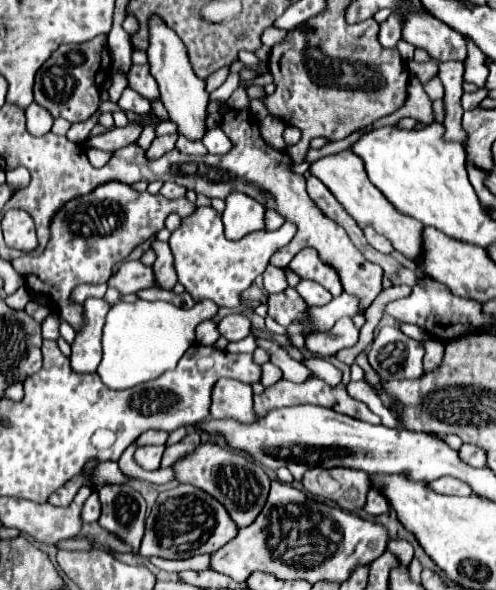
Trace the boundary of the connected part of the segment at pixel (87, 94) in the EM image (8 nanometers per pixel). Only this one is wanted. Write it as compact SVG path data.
M100 34L84 44L62 44L36 72L34 102L46 108L54 118L84 122L100 104L100 86L110 76L112 58L106 44L108 36Z

